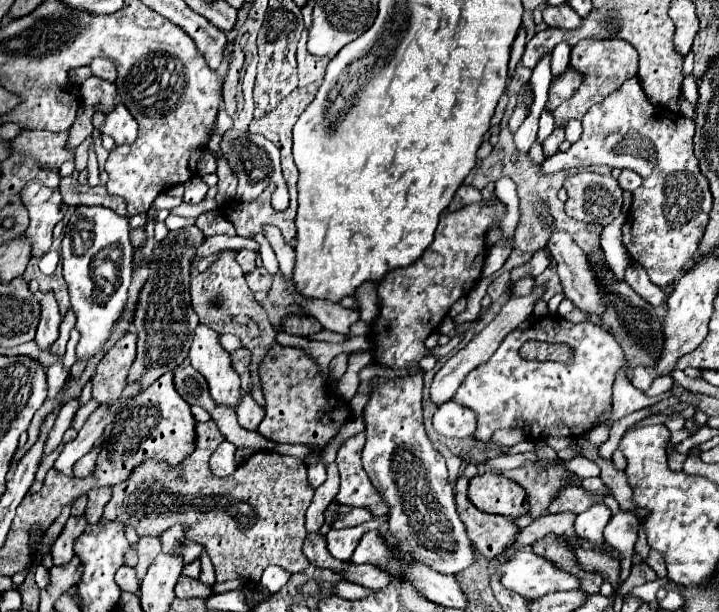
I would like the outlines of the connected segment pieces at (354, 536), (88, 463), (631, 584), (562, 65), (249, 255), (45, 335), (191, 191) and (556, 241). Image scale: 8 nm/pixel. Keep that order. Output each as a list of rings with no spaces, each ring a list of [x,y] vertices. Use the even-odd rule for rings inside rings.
[[[379,517],[379,519],[373,519],[373,521],[367,521],[367,523],[361,523],[361,525],[355,525],[355,527],[349,527],[349,529],[331,529],[327,533],[327,545],[329,545],[329,553],[339,559],[339,561],[349,561],[351,555],[353,555],[353,549],[357,547],[361,535],[369,529],[379,529],[383,523],[385,523],[387,517]]]
[[[99,441],[85,457],[81,457],[81,459],[77,461],[77,465],[75,465],[73,470],[74,475],[80,478],[93,475],[95,467],[97,467],[97,455],[99,455],[99,451],[101,451],[101,443],[103,443],[103,441]]]
[[[645,562],[635,564],[626,582],[620,588],[622,596],[630,593],[635,587],[657,579],[657,574]]]
[[[561,43],[553,49],[553,59],[551,59],[551,71],[553,75],[559,75],[567,69],[569,65],[569,55],[571,55],[571,47],[567,43]]]
[[[239,249],[237,251],[237,263],[241,265],[241,269],[245,273],[249,273],[249,271],[255,269],[255,259],[257,259],[255,251],[249,251],[249,249]]]
[[[45,291],[39,303],[41,303],[41,319],[39,319],[39,325],[37,325],[35,341],[41,349],[47,349],[49,345],[53,345],[53,341],[59,335],[61,315],[59,315],[59,307],[57,307],[53,291]]]
[[[195,175],[191,181],[185,183],[185,203],[201,203],[205,199],[205,193],[209,191],[207,183],[201,179],[201,175]]]
[[[553,231],[547,247],[557,263],[565,297],[571,299],[579,309],[601,315],[603,307],[599,287],[581,247],[571,239],[571,235],[563,231]]]

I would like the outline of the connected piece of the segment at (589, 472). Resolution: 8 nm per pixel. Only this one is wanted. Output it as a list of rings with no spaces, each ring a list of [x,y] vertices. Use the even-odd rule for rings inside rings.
[[[581,455],[573,457],[569,463],[561,461],[561,465],[565,465],[567,469],[571,469],[573,473],[577,473],[581,479],[599,475],[599,467],[597,467],[597,463],[593,463],[593,461],[589,461],[589,459],[585,459],[585,457],[581,457]]]

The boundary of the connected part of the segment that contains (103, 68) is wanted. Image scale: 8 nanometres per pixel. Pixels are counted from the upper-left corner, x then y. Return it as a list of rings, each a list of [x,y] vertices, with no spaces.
[[[97,57],[97,59],[93,59],[93,63],[89,63],[89,67],[91,67],[93,75],[97,75],[97,77],[101,77],[105,81],[115,81],[115,77],[117,77],[115,65],[109,59]]]

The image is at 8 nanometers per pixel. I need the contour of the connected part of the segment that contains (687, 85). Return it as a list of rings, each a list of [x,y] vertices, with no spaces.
[[[689,75],[683,80],[681,85],[685,98],[695,107],[698,101],[698,88],[693,75]]]

